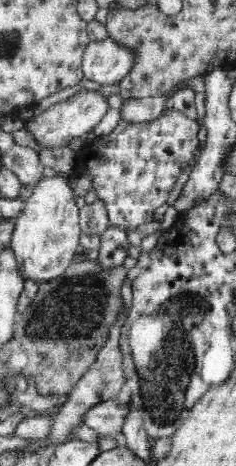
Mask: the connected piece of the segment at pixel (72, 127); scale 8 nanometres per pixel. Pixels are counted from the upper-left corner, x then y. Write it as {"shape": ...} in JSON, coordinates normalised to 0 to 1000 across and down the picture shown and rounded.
{"shape":[[[360,191],[326,195],[318,204],[301,204],[292,212],[258,217],[258,221],[216,227],[161,251],[140,251],[110,268],[153,285],[165,305],[186,315],[275,315],[314,296],[339,296],[394,283],[403,273],[436,260],[436,251],[462,242],[462,234],[470,234],[470,221],[445,200],[424,200],[419,193]]]}

